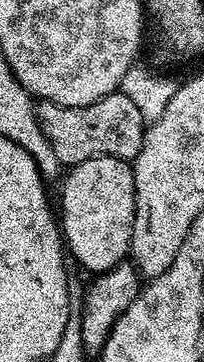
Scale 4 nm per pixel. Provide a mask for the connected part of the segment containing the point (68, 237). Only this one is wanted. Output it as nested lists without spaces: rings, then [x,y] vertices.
[[[100,156],[69,167],[65,174],[61,179],[62,214],[60,210],[60,229],[65,249],[73,261],[75,258],[84,269],[91,270],[91,275],[103,274],[130,253],[130,237],[134,223],[134,172],[131,163],[125,158]]]

